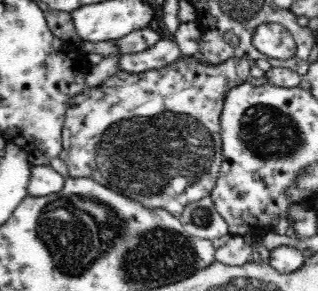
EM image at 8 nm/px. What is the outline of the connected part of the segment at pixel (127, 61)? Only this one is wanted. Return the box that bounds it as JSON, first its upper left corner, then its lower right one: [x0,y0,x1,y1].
[119,35,181,73]

